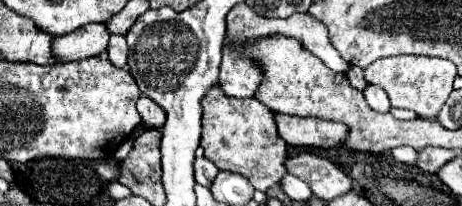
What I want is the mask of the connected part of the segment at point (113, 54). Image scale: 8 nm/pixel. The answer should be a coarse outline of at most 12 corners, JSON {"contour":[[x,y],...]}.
{"contour":[[111,35],[107,57],[115,67],[127,63],[127,41]]}

